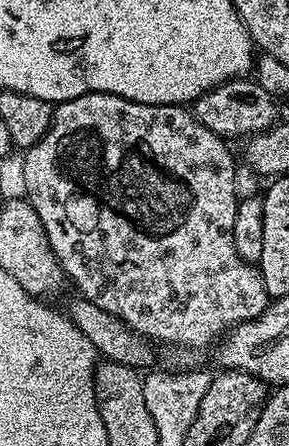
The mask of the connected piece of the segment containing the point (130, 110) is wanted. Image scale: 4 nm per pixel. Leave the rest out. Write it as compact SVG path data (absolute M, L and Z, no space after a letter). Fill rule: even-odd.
M88 93L60 102L53 110L49 130L31 148L24 150L25 166L21 169L21 177L25 180L24 196L31 207L35 207L39 223L43 223L43 231L51 243L51 251L61 264L62 274L68 280L69 277L73 280L76 292L86 301L117 316L129 329L153 343L162 341L165 345L182 345L185 349L205 349L228 333L234 325L239 325L242 321L257 320L271 303L260 268L244 261L236 253L235 243L232 241L232 228L239 202L237 169L224 144L228 145L221 134L203 127L203 123L199 123L188 108L180 105L144 105L123 99L114 93Z

